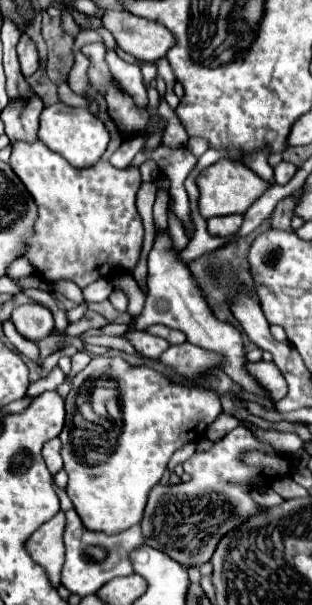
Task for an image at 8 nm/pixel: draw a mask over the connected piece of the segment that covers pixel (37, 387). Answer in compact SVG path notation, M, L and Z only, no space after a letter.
M56 366L52 369L51 374L49 374L47 378L29 384L29 388L27 388L25 394L27 394L27 396L37 396L37 394L41 394L41 392L45 392L45 390L55 390L63 380L65 380L63 372L58 366Z

